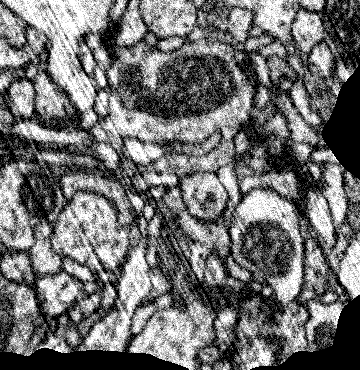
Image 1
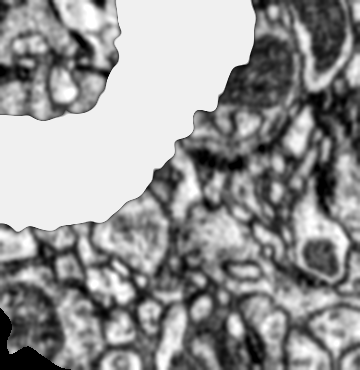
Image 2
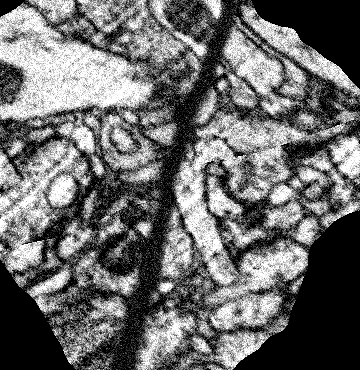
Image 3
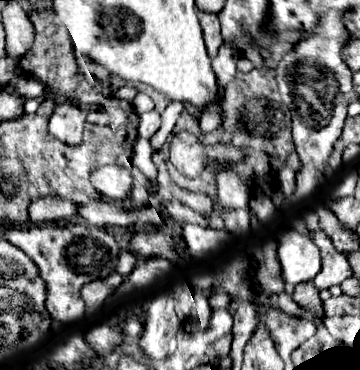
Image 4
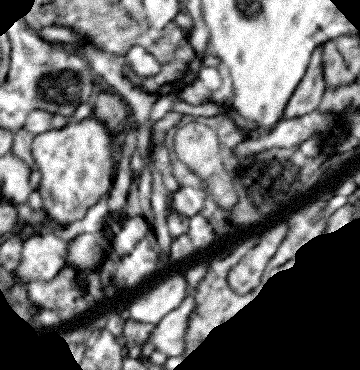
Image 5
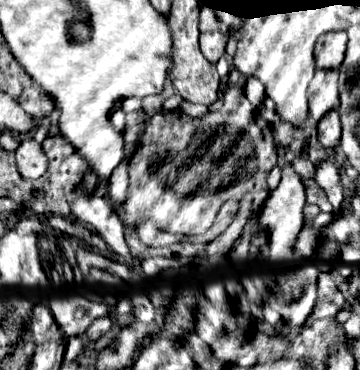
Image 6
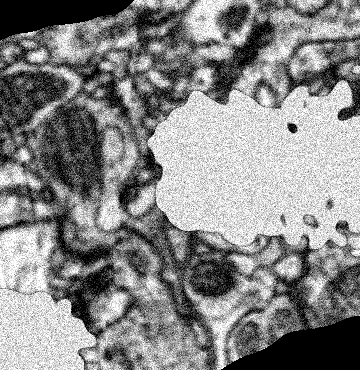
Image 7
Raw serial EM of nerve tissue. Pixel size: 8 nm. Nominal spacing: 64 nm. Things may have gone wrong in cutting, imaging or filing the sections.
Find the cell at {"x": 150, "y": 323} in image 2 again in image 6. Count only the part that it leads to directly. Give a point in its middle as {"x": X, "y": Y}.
{"x": 100, "y": 328}

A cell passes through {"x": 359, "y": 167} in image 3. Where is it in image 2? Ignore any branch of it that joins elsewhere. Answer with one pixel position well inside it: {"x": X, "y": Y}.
{"x": 321, "y": 244}

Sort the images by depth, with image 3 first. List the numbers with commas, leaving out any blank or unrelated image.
3, 4, 5, 7, 2, 6, 1

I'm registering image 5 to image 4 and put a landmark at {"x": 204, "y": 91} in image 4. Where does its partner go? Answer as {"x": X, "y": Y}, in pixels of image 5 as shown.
{"x": 258, "y": 133}

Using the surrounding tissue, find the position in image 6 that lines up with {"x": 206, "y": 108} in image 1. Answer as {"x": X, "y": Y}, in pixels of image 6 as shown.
{"x": 222, "y": 179}

